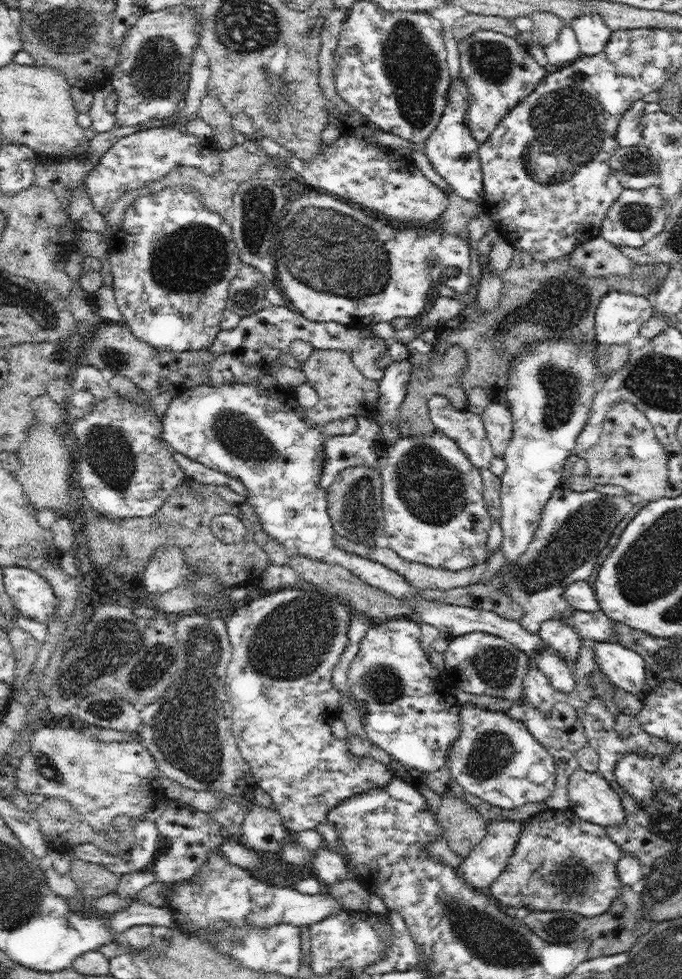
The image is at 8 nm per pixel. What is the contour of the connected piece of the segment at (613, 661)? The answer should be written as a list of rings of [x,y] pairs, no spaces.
[[[616,641],[594,642],[593,658],[612,685],[644,697],[644,659],[638,652]]]

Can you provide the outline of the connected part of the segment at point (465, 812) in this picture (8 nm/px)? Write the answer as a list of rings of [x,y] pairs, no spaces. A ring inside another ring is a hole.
[[[442,796],[436,817],[442,841],[462,858],[466,858],[486,834],[486,821],[465,797]]]

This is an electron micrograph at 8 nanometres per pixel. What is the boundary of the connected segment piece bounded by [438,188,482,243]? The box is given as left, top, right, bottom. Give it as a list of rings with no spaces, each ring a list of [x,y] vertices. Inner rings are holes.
[[[451,188],[447,192],[447,197],[449,198],[449,205],[439,217],[439,227],[443,232],[457,234],[470,243],[471,240],[468,238],[468,220],[476,214],[476,210],[481,208],[482,205],[459,197]]]

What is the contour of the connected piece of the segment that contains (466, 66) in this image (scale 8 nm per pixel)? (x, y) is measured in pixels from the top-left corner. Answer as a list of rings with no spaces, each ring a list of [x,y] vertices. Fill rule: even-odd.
[[[492,30],[473,33],[464,41],[457,42],[456,49],[459,52],[459,77],[470,93],[466,125],[470,127],[472,137],[483,144],[490,139],[498,122],[543,82],[547,71],[531,55],[530,49],[518,44],[516,38]]]

